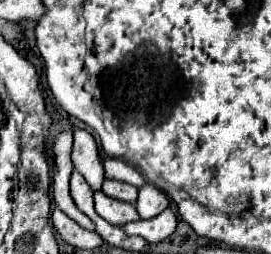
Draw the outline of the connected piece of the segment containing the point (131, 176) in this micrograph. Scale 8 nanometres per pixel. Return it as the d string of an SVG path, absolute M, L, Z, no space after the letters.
M107 158L103 166L105 166L105 178L121 180L121 182L133 184L133 186L137 186L137 188L141 188L141 186L145 184L143 176L141 176L131 164L127 164L127 162L121 160L121 158Z

